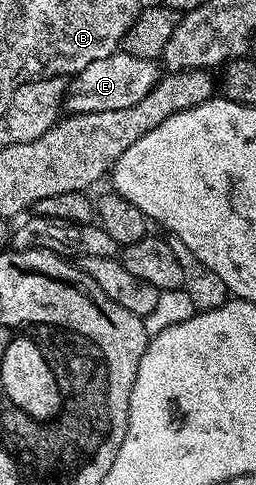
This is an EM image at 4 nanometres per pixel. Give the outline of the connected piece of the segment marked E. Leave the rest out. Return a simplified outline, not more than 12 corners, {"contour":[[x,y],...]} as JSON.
{"contour":[[120,49],[68,80],[64,110],[99,113],[143,101],[154,60]]}

